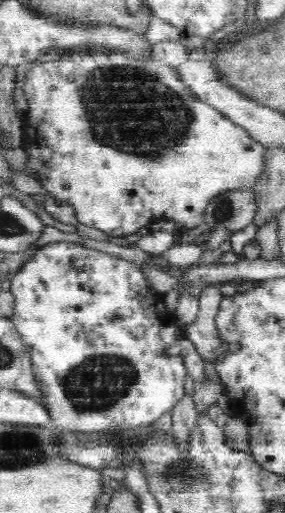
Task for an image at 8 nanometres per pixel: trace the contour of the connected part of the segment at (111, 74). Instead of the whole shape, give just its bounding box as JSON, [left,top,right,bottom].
[23,40,268,237]

